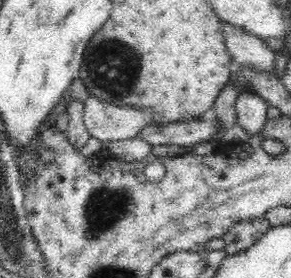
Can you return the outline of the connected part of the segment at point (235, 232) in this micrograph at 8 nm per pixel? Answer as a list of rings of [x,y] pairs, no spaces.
[[[266,217],[241,221],[222,237],[225,242],[224,250],[231,255],[241,253],[249,249],[257,239],[261,239],[271,227]]]

